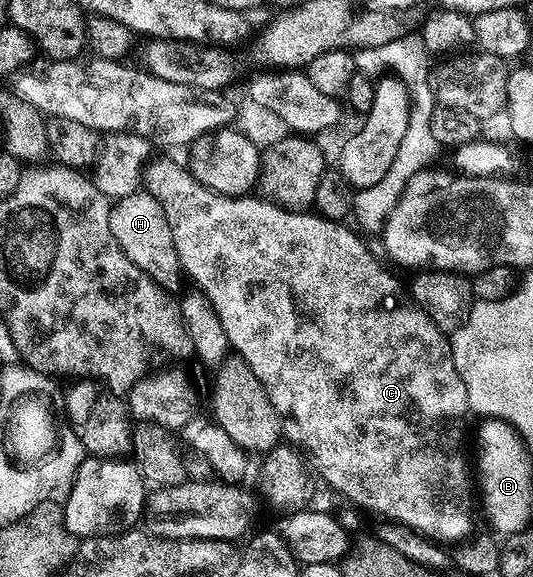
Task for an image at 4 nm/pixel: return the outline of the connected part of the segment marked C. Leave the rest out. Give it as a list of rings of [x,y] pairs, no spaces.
[[[155,156],[146,165],[144,189],[156,198],[160,207],[164,207],[164,215],[168,215],[172,243],[176,243],[183,274],[189,280],[191,277],[193,284],[204,295],[208,295],[212,307],[216,307],[216,315],[220,315],[220,327],[224,327],[230,349],[243,357],[252,371],[256,371],[256,379],[260,379],[264,391],[268,391],[268,399],[282,418],[285,440],[299,450],[307,449],[314,456],[323,479],[360,508],[380,513],[387,517],[387,522],[406,525],[438,543],[456,541],[466,536],[470,531],[472,473],[466,470],[466,449],[462,446],[466,425],[458,420],[470,409],[468,391],[456,371],[447,334],[439,325],[432,323],[430,316],[421,307],[414,304],[404,292],[404,285],[374,258],[373,251],[352,230],[345,229],[345,224],[330,221],[327,217],[319,217],[310,211],[281,209],[279,205],[258,195],[225,197],[213,193],[191,175],[185,164],[177,165],[170,157]]]

